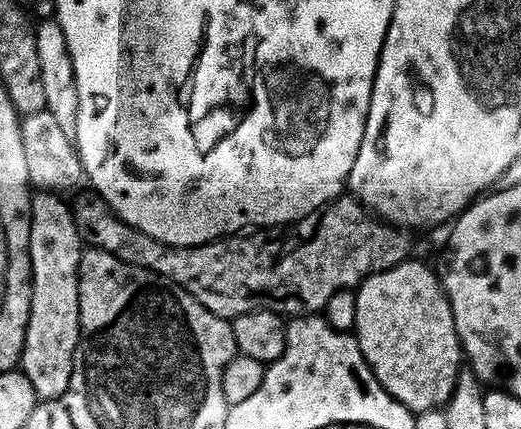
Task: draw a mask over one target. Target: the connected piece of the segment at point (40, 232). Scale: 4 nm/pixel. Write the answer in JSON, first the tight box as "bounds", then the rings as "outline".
{"bounds":[20,189,84,400],"outline":[[[35,189],[32,193],[32,312],[28,316],[20,369],[24,376],[28,376],[32,388],[42,400],[57,400],[68,388],[80,340],[78,265],[82,259],[84,243],[78,225],[74,222],[71,203],[66,203],[62,198],[65,197],[46,189]]]}

